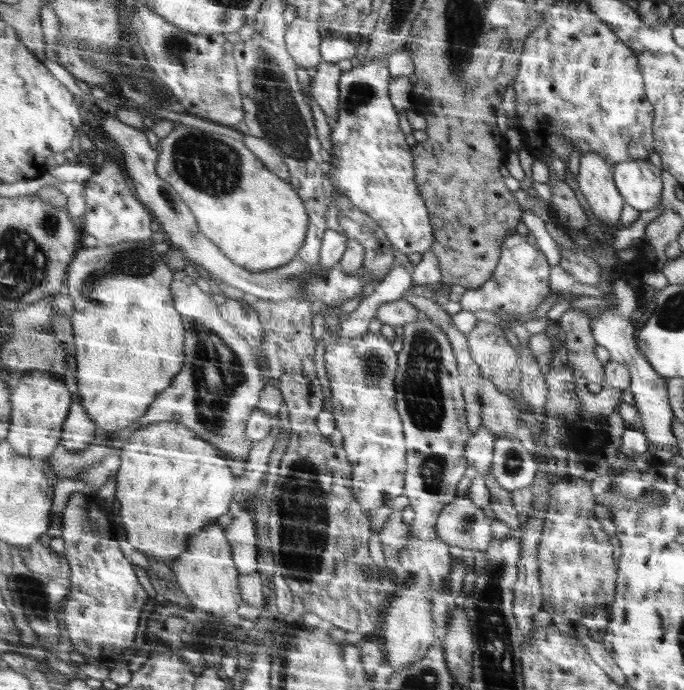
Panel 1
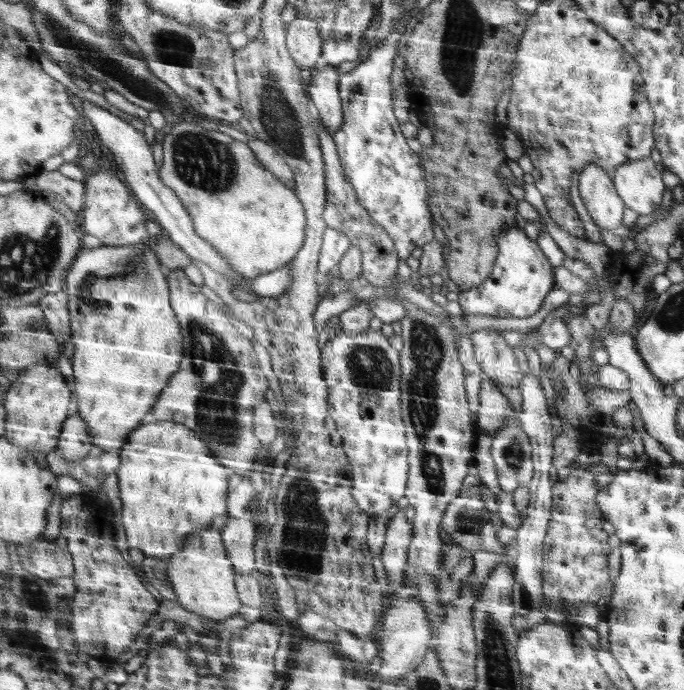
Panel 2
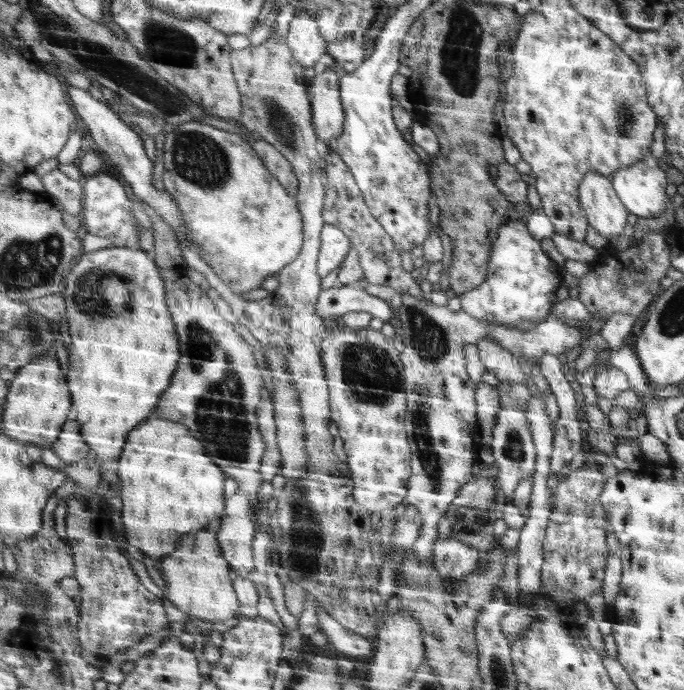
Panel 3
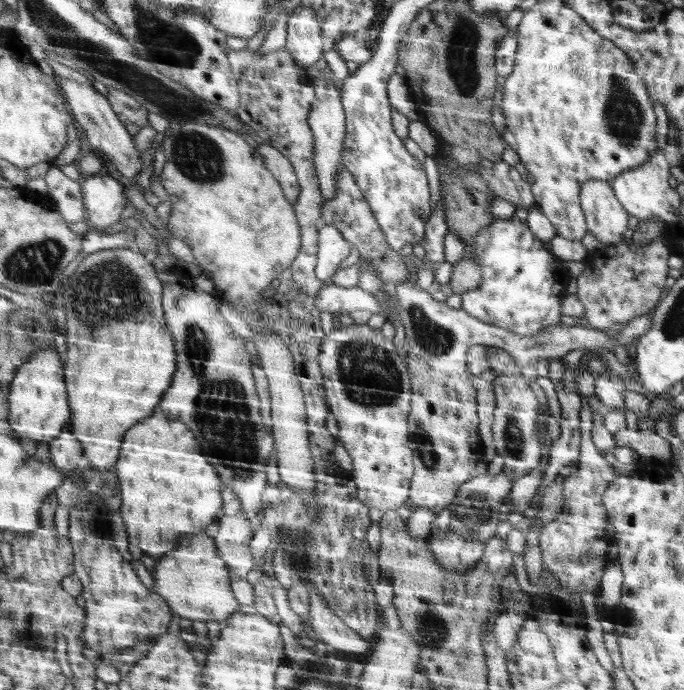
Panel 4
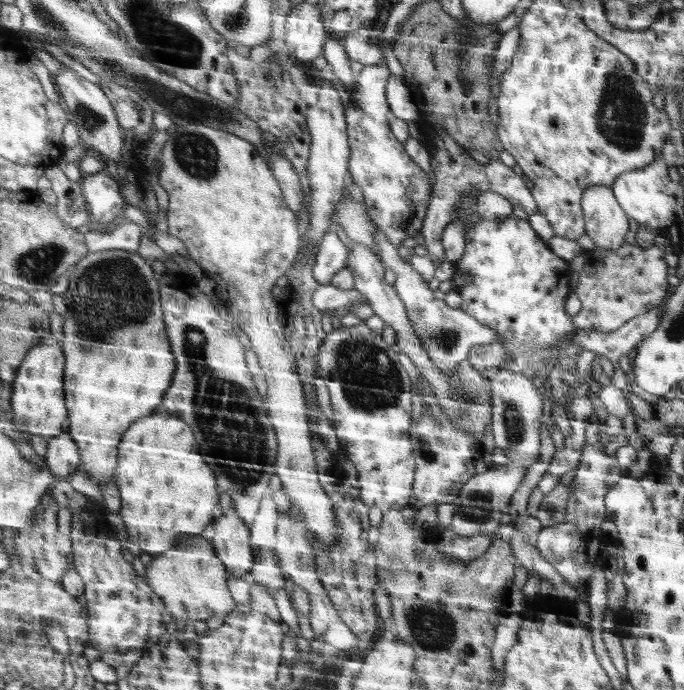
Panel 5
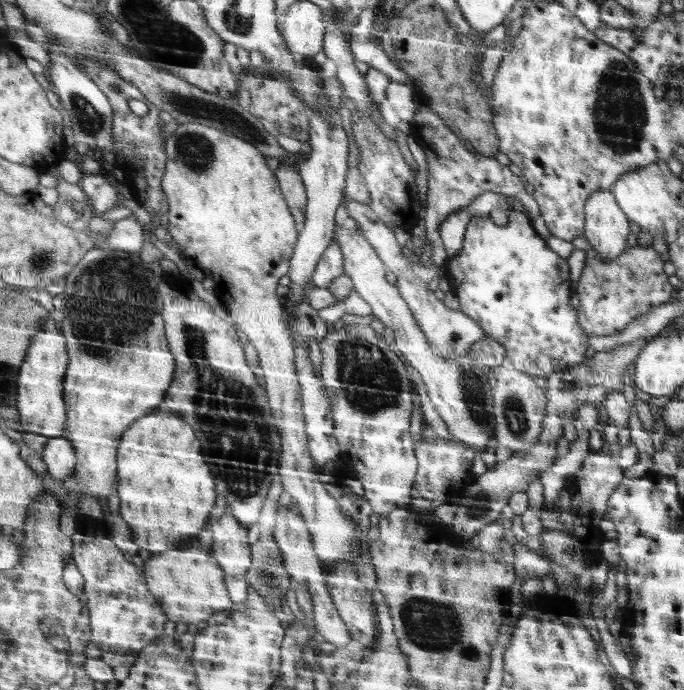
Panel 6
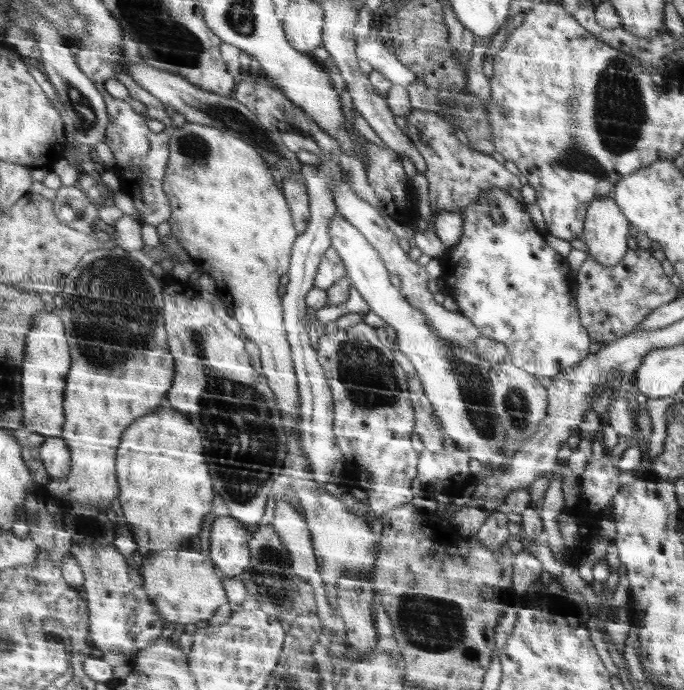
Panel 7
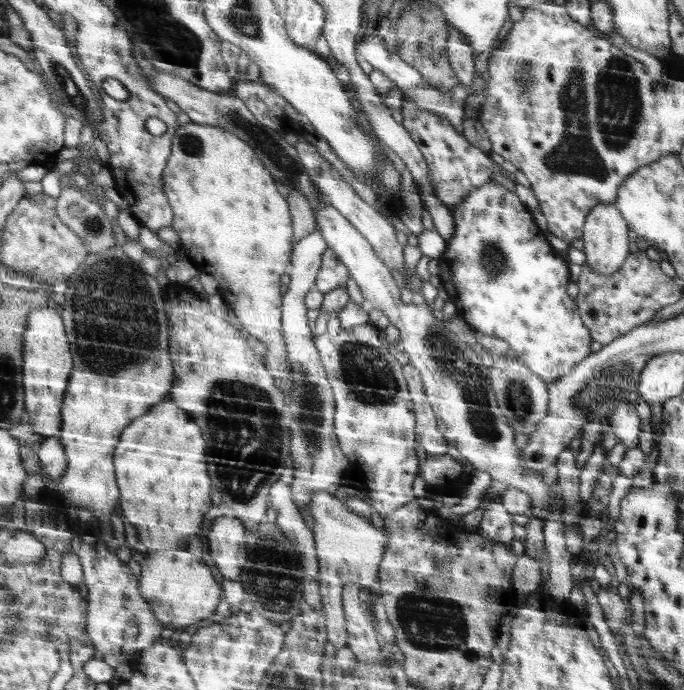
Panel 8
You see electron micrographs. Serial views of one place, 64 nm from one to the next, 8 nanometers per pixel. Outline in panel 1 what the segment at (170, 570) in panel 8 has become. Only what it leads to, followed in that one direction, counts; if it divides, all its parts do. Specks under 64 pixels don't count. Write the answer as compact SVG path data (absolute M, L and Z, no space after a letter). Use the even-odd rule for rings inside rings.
M217 522L191 536L189 550L181 558L177 558L177 562L173 562L171 566L181 590L185 590L193 600L193 604L209 616L217 618L235 616L235 610L245 602L239 590L239 570L235 568L233 562L231 542L227 540L225 528Z

